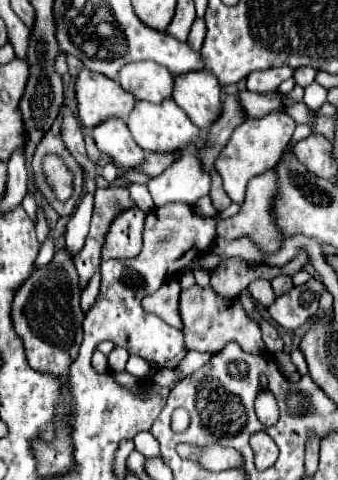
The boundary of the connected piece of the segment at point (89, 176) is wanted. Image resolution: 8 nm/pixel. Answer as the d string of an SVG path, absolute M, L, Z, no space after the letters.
M62 105L60 107L60 119L62 119L62 129L60 129L60 135L62 135L62 141L66 145L66 149L72 153L72 157L80 163L80 167L84 169L84 181L86 181L86 187L90 193L96 191L96 165L90 161L90 157L86 155L86 149L84 149L84 135L82 135L82 127L78 125L76 117L72 115L72 111Z

